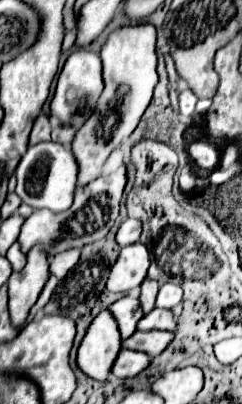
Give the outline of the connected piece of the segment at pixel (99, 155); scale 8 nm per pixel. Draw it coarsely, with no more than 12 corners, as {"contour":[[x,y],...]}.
{"contour":[[156,27],[112,31],[104,91],[72,141],[78,185],[100,175],[158,85]]}

